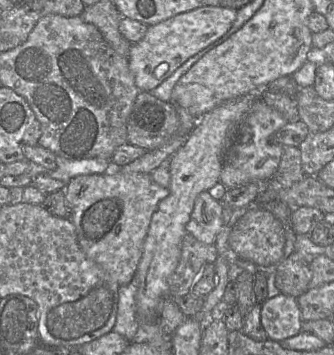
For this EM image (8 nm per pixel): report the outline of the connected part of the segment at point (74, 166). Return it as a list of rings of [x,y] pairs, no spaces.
[[[56,155],[57,167],[55,170],[47,170],[31,162],[31,172],[26,174],[35,175],[47,173],[50,177],[68,183],[72,178],[79,175],[103,174],[113,169],[111,162],[100,158],[67,159]]]

